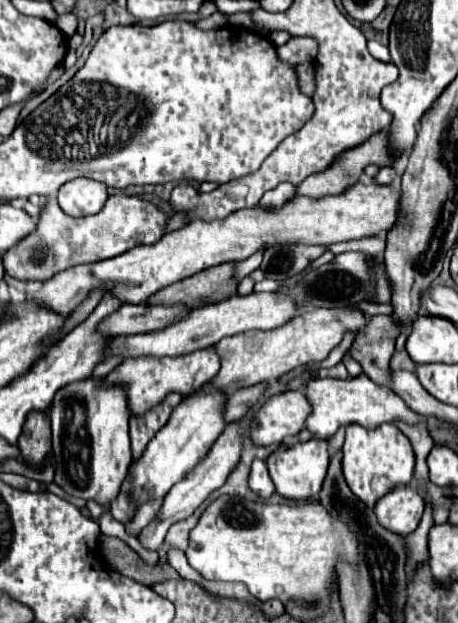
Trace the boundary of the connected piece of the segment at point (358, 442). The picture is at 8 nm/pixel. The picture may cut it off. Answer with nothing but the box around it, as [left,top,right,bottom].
[343,424,415,508]

